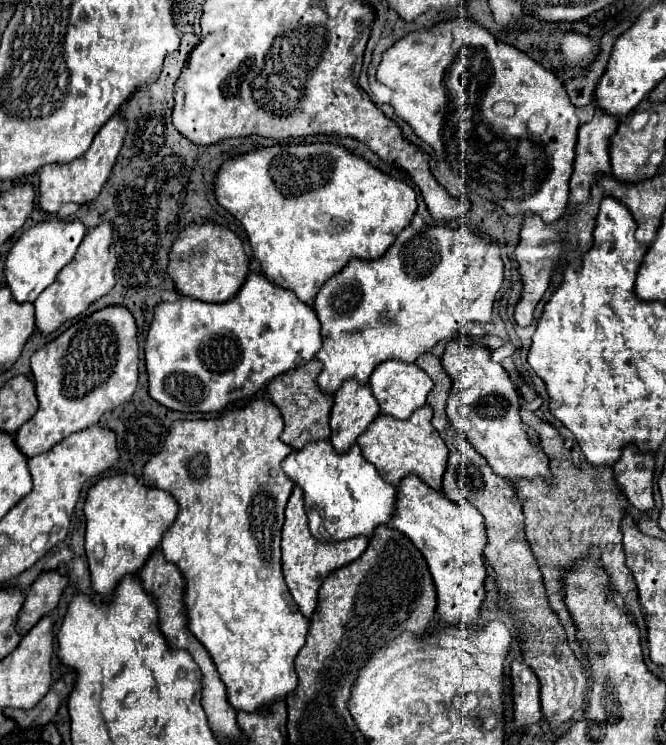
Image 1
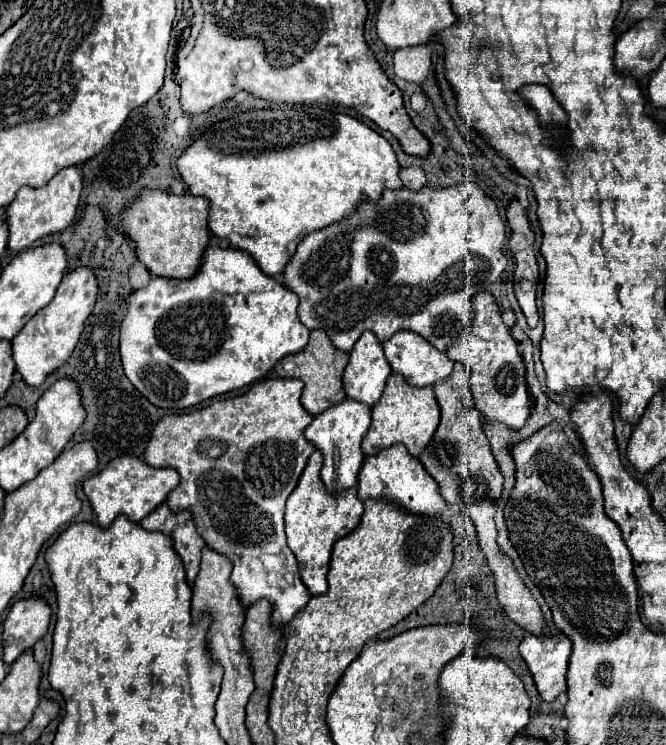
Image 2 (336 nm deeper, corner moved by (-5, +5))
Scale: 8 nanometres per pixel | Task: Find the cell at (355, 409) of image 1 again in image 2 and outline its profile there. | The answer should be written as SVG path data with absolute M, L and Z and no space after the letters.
M364 331L354 343L350 351L350 361L344 371L346 397L368 405L376 403L384 391L390 373L392 369L384 357L382 343L378 341L376 333Z

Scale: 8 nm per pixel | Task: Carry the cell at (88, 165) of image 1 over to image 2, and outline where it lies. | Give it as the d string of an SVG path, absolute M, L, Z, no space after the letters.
M76 167L62 169L42 189L32 189L32 187L20 189L16 193L16 197L10 201L10 205L6 207L8 249L20 253L22 249L32 247L34 241L66 229L76 215L76 205L80 201L80 193L82 193L82 179L80 179L80 171Z

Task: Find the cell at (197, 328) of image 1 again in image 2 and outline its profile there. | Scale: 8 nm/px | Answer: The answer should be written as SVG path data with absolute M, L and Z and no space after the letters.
M208 245L204 255L202 255L204 267L200 267L196 271L194 277L190 279L166 279L166 277L152 277L150 283L144 289L136 289L128 295L126 305L128 311L120 323L120 361L122 361L122 369L126 373L126 377L130 379L130 383L156 407L164 407L164 409L190 409L196 407L198 403L216 397L216 395L224 395L236 389L242 389L246 385L252 385L254 381L262 379L282 357L292 355L296 351L302 351L302 347L308 343L308 335L310 331L300 323L296 307L298 307L298 297L288 291L282 283L274 281L270 275L264 275L260 271L260 267L256 267L256 261L246 255L240 249L222 249L222 247L212 247Z

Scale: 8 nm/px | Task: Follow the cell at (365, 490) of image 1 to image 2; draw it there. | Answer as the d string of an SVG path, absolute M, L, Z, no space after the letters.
M344 399L342 403L336 403L334 407L322 411L306 427L304 435L324 455L324 467L320 471L320 477L330 493L340 493L344 489L356 487L358 469L362 467L362 461L364 461L360 443L362 443L362 437L368 431L368 427L370 427L370 407L366 407L366 403L354 401L354 399Z

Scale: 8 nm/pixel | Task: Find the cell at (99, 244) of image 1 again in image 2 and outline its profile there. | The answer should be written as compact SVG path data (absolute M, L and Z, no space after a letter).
M78 267L64 275L56 291L56 299L52 299L52 303L48 303L48 307L44 307L44 311L40 311L40 315L36 315L36 319L32 319L32 323L28 323L24 331L20 331L20 339L12 343L12 357L16 363L16 371L22 375L28 387L40 387L46 377L72 355L84 323L96 303L96 295L96 275L88 267Z

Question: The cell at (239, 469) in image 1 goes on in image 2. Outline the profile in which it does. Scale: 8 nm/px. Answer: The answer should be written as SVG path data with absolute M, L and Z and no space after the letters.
M262 379L244 395L216 399L208 407L190 413L166 415L154 425L144 451L144 461L148 465L172 467L178 471L180 485L168 493L168 507L172 511L192 511L202 539L232 561L232 583L236 585L242 603L252 605L260 597L266 597L274 607L272 621L276 625L288 623L296 611L304 609L310 601L310 593L298 575L298 561L286 547L284 535L286 499L296 489L306 461L314 451L314 445L304 437L304 429L314 417L300 403L302 389L304 383L300 383L300 379Z

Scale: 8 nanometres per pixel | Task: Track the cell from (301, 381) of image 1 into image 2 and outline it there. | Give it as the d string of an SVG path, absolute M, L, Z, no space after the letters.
M314 329L310 333L310 343L296 355L288 355L288 357L280 359L274 367L274 371L278 373L278 377L302 379L306 383L306 387L304 387L300 401L312 415L318 415L320 411L328 409L332 403L340 403L346 399L344 387L342 387L342 373L344 373L346 363L348 363L348 353L336 349L324 331Z

